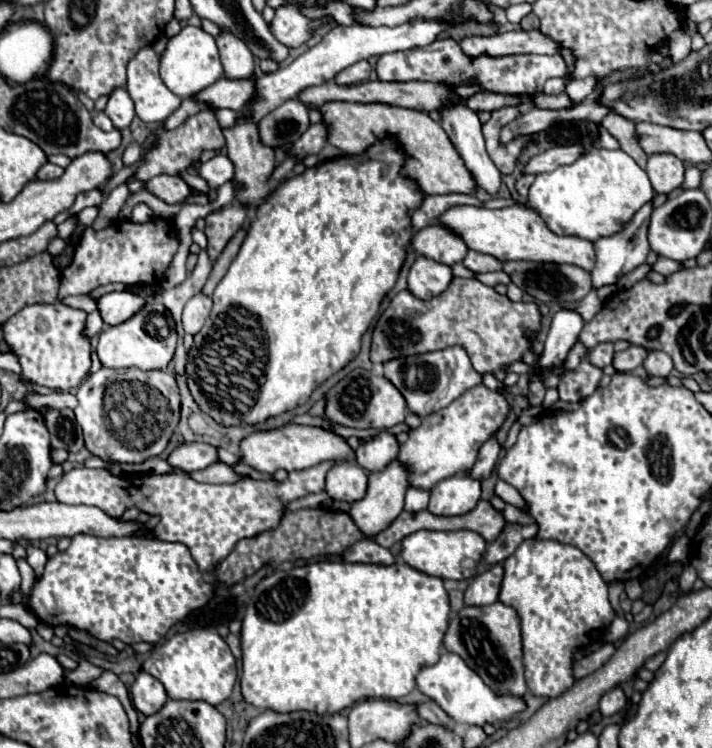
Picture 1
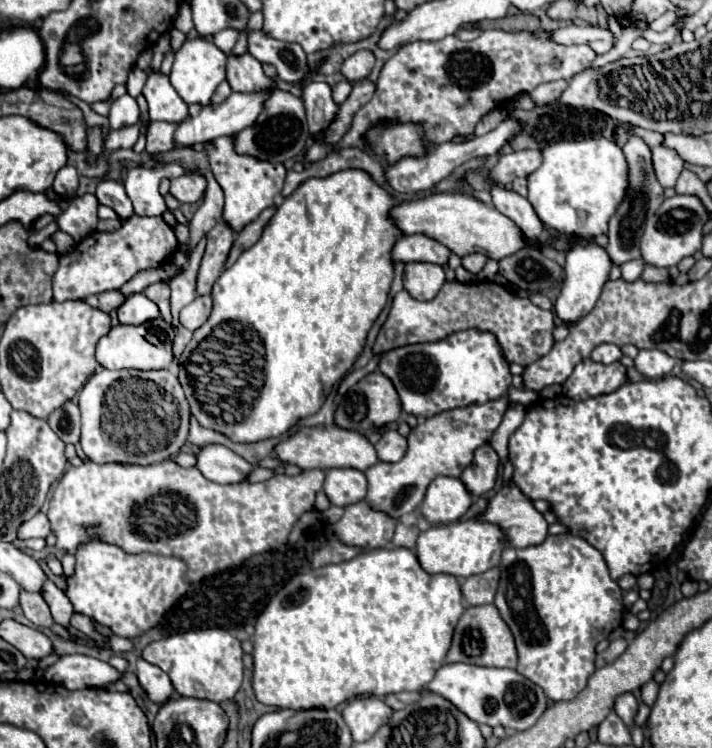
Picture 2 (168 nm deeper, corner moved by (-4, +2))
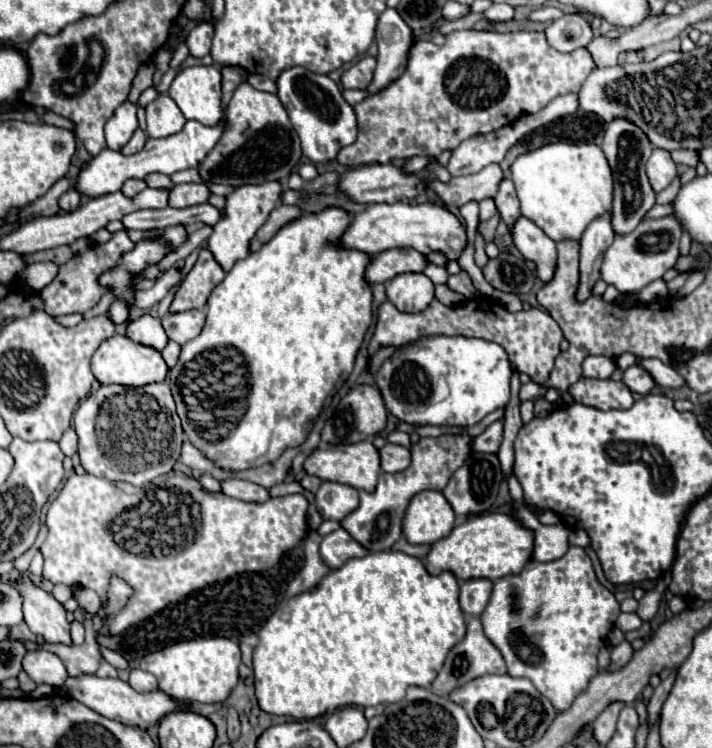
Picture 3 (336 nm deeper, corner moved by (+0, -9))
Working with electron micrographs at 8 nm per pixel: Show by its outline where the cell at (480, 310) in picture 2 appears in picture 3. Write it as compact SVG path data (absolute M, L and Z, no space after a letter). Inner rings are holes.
M475 297L465 305L457 307L449 307L433 299L431 305L421 313L403 313L393 303L387 301L379 307L379 321L375 327L375 335L369 341L369 353L375 355L381 347L399 349L403 345L419 341L421 337L433 337L433 335L463 335L493 341L507 351L513 371L527 373L535 383L543 383L551 373L553 361L559 355L559 343L563 339L559 325L545 311L529 309L511 313L491 297Z

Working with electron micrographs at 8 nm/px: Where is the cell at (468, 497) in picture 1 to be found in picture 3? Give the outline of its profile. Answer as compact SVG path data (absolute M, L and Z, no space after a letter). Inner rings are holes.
M439 491L417 493L403 519L403 535L409 543L435 543L451 533L455 527L455 513Z

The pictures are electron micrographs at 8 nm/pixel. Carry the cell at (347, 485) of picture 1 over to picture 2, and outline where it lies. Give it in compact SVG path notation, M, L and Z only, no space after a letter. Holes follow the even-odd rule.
M331 468L325 472L323 490L331 504L349 506L365 498L367 478L355 468Z

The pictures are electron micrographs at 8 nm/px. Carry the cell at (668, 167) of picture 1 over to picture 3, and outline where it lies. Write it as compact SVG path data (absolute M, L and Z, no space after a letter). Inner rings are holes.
M663 149L653 151L653 155L647 161L647 177L657 193L671 185L671 181L677 177L677 165L673 163L669 151Z

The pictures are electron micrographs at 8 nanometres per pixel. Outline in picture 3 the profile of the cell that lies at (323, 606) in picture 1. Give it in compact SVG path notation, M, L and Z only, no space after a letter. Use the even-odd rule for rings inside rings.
M381 551L381 553L371 553L361 559L349 559L343 567L329 571L321 583L309 591L303 591L299 595L289 597L271 617L269 621L261 627L259 631L259 643L253 651L253 671L255 671L255 697L259 707L265 713L271 715L287 715L293 719L315 719L325 713L333 713L339 707L345 705L359 705L359 707L371 707L379 703L397 703L403 699L407 687L429 687L443 667L443 661L451 647L459 643L465 635L465 619L463 611L459 607L459 583L455 575L451 573L441 573L441 575L429 575L423 561L401 553L401 551Z

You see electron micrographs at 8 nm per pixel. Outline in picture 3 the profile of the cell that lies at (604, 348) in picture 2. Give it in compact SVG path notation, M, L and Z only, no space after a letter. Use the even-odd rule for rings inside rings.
M595 355L595 357L587 357L583 361L583 375L585 377L597 377L597 379L609 379L615 371L615 361L603 355Z

